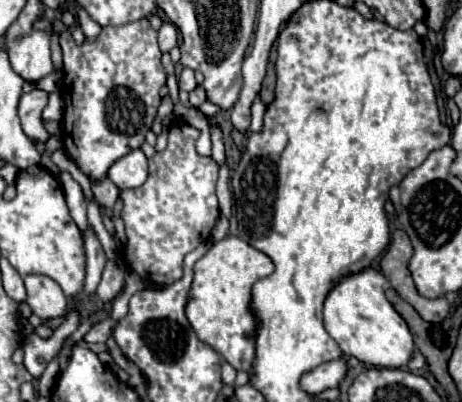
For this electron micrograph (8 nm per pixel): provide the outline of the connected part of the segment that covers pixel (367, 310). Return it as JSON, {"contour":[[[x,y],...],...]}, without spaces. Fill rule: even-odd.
{"contour":[[[363,268],[359,272],[343,276],[325,298],[325,330],[339,344],[343,354],[355,356],[367,364],[401,368],[407,366],[413,354],[413,336],[405,320],[395,312],[385,298],[383,284],[387,278],[375,268]]]}

